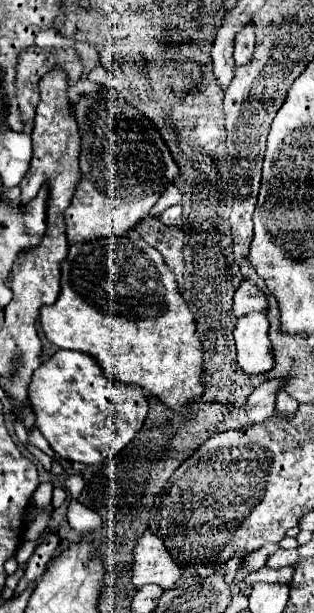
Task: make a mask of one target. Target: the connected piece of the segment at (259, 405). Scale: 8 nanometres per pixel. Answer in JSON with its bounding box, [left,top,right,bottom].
[249,384,275,424]

